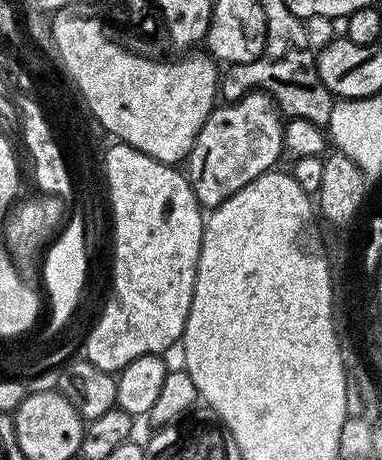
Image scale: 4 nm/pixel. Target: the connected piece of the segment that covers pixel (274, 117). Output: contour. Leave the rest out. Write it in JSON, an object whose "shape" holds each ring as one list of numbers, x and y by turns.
{"shape":[[249,91,237,96,229,105,217,104,205,119,186,158,186,176,198,203,211,211,226,203,242,187,254,183,263,173,273,172,275,163,284,153,284,121,271,96,263,91]]}

